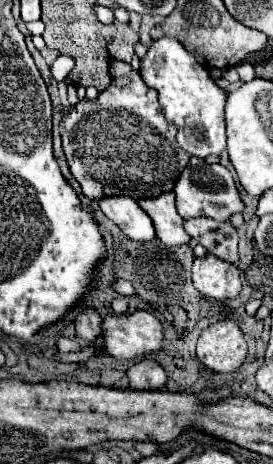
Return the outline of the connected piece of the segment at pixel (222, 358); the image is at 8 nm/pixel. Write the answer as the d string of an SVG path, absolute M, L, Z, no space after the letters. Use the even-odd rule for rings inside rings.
M233 320L209 324L197 338L197 358L213 372L235 372L247 358L247 342Z

